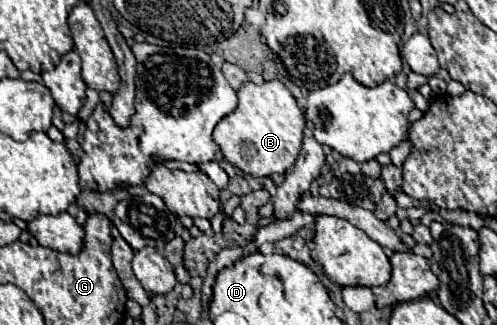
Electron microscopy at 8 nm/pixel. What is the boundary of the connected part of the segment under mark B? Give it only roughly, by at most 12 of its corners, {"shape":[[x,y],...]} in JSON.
{"shape":[[277,79],[239,91],[213,139],[253,177],[293,167],[305,115]]}

